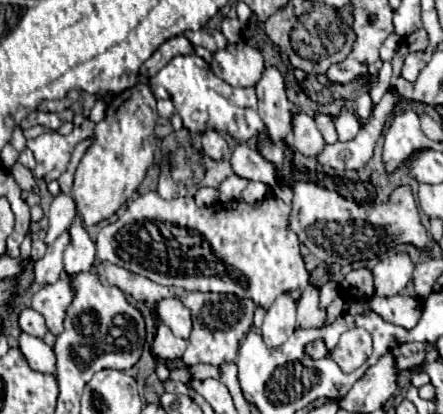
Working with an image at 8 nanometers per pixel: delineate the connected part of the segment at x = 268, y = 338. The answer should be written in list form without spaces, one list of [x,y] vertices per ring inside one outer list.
[[[281,294],[267,310],[265,322],[261,326],[263,340],[267,346],[281,346],[297,328],[297,300],[291,294]]]

